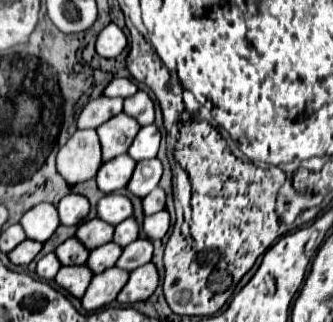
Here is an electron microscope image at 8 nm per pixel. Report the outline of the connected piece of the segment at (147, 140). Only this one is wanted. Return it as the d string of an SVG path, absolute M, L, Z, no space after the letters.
M147 125L141 127L141 131L137 133L137 139L133 141L133 145L129 147L129 155L135 161L143 161L143 159L153 159L157 157L159 151L159 143L161 143L161 133L155 125Z

